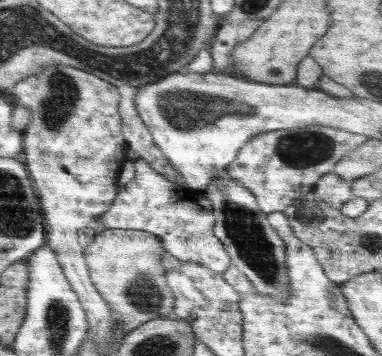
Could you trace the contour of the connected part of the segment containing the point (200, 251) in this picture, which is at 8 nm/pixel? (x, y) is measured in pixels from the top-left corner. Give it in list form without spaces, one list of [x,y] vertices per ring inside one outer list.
[[[138,158],[134,163],[136,177],[128,185],[118,186],[118,191],[124,193],[118,193],[112,207],[100,217],[102,228],[136,229],[152,233],[162,241],[162,249],[172,257],[201,264],[223,275],[232,266],[231,259],[224,245],[214,236],[215,216],[210,200],[202,195],[205,192],[168,181],[143,159]]]

